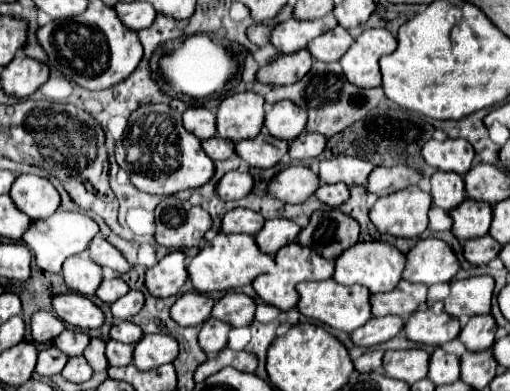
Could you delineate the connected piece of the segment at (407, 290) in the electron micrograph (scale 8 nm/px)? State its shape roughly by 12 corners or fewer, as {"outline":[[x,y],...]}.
{"outline":[[400,281],[370,297],[374,317],[408,319],[426,303],[426,285]]}

